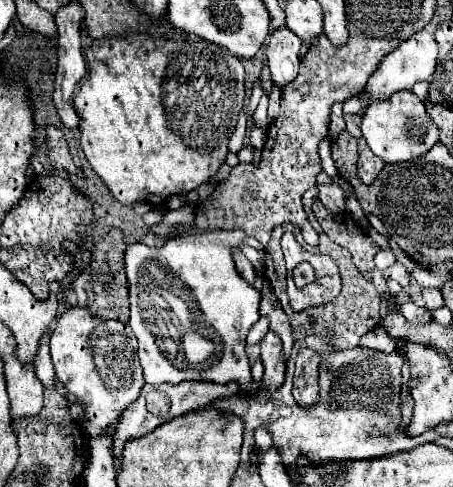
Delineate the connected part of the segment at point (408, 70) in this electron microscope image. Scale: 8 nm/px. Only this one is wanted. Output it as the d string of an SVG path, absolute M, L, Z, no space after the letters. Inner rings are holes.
M419 31L417 35L413 35L413 39L407 39L401 47L397 47L397 51L393 51L393 55L387 55L377 71L369 77L367 83L367 91L371 93L371 101L375 99L383 99L389 97L401 89L409 89L413 83L417 81L427 81L431 79L433 71L435 71L435 61L437 61L437 41L429 31Z

